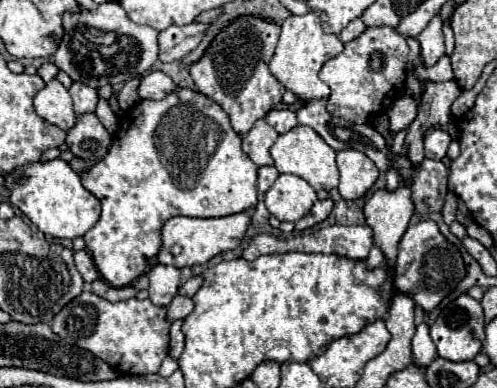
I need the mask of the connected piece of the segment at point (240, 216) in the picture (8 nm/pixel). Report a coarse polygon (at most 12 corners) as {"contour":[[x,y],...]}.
{"contour":[[249,213],[171,217],[161,265],[207,263],[237,249]]}

